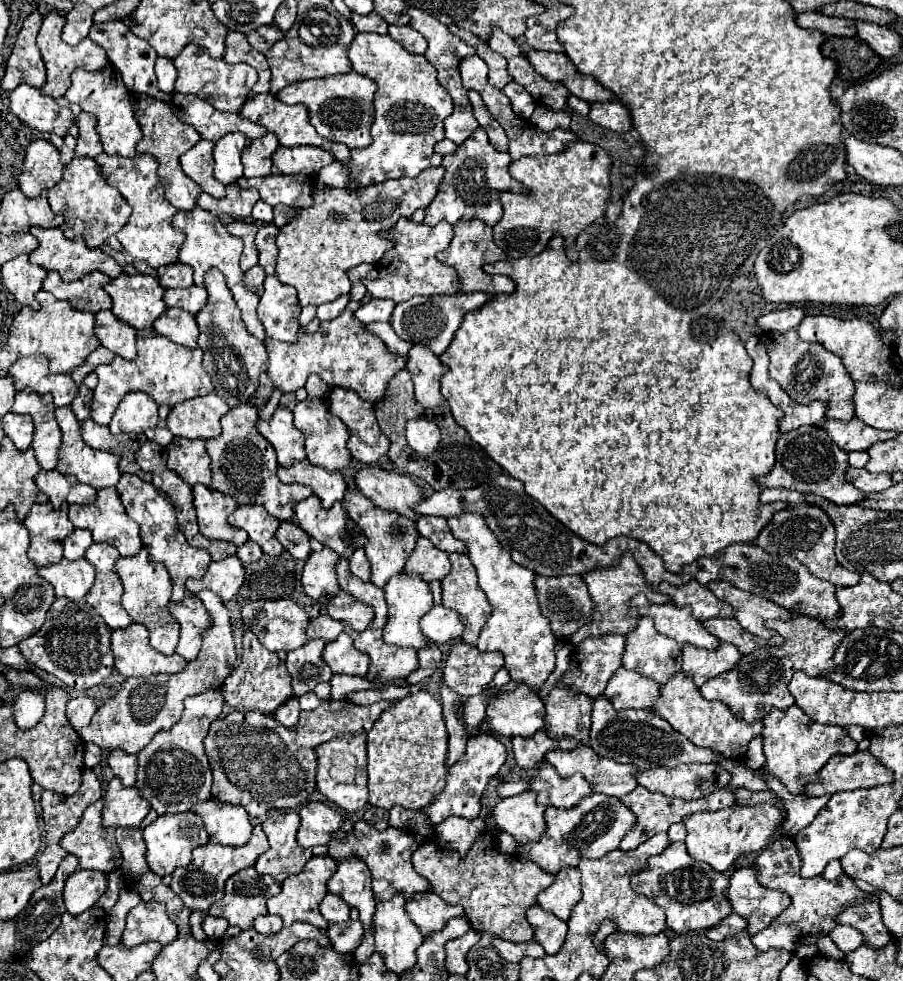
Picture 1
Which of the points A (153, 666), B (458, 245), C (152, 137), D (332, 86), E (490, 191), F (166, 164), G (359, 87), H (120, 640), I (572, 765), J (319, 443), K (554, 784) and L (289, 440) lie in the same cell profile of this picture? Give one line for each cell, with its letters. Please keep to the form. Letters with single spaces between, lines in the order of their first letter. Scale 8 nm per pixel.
A H
B
C F
D G
E
I
J
K
L

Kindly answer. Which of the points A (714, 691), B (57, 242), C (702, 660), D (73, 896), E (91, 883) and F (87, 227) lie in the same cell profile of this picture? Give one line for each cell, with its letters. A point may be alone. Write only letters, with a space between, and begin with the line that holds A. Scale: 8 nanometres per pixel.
A
B
C
D E
F

